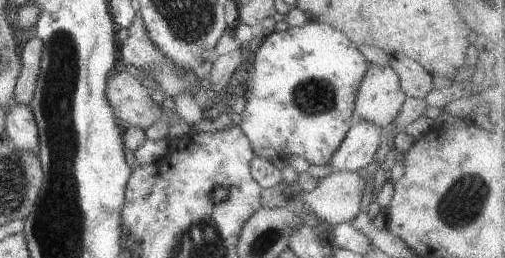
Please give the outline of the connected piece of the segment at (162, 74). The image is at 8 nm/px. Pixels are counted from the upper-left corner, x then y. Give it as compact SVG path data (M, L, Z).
M135 17L127 30L128 37L123 42L119 42L120 62L148 70L151 73L150 77L158 83L167 97L173 99L188 90L195 92L195 87L198 85L207 86L205 80L202 83L197 82L201 72L184 72L161 55L150 41L141 17Z

